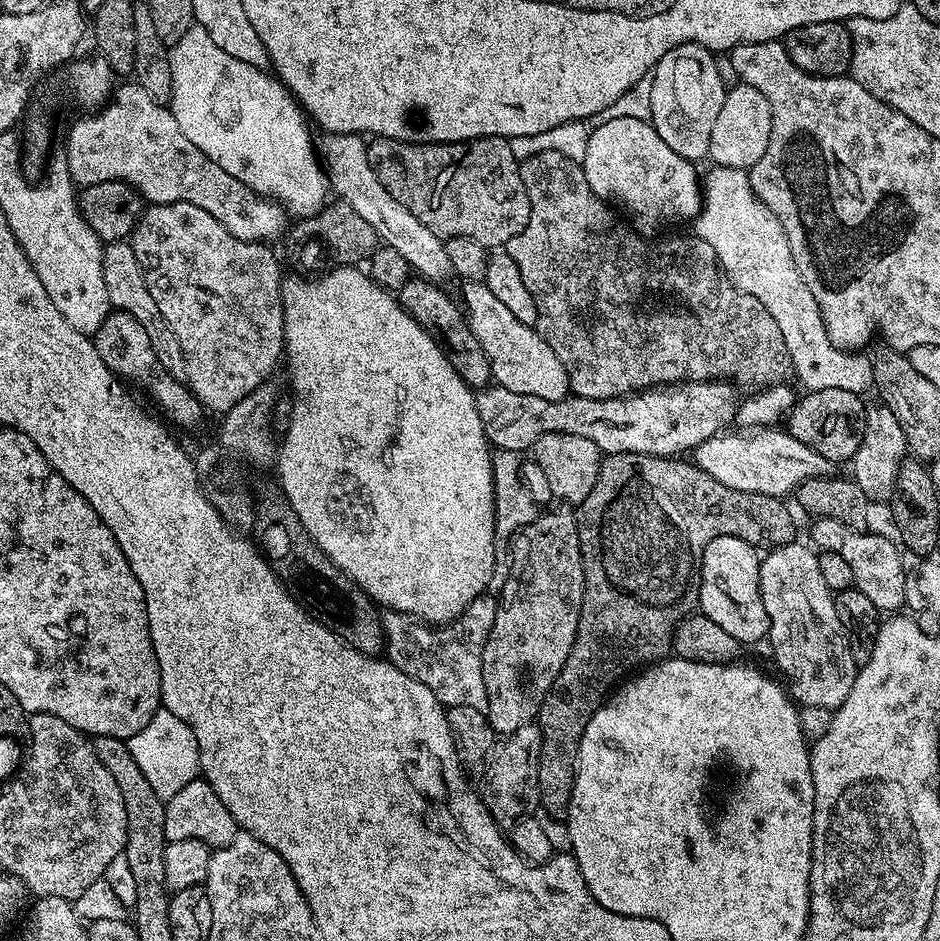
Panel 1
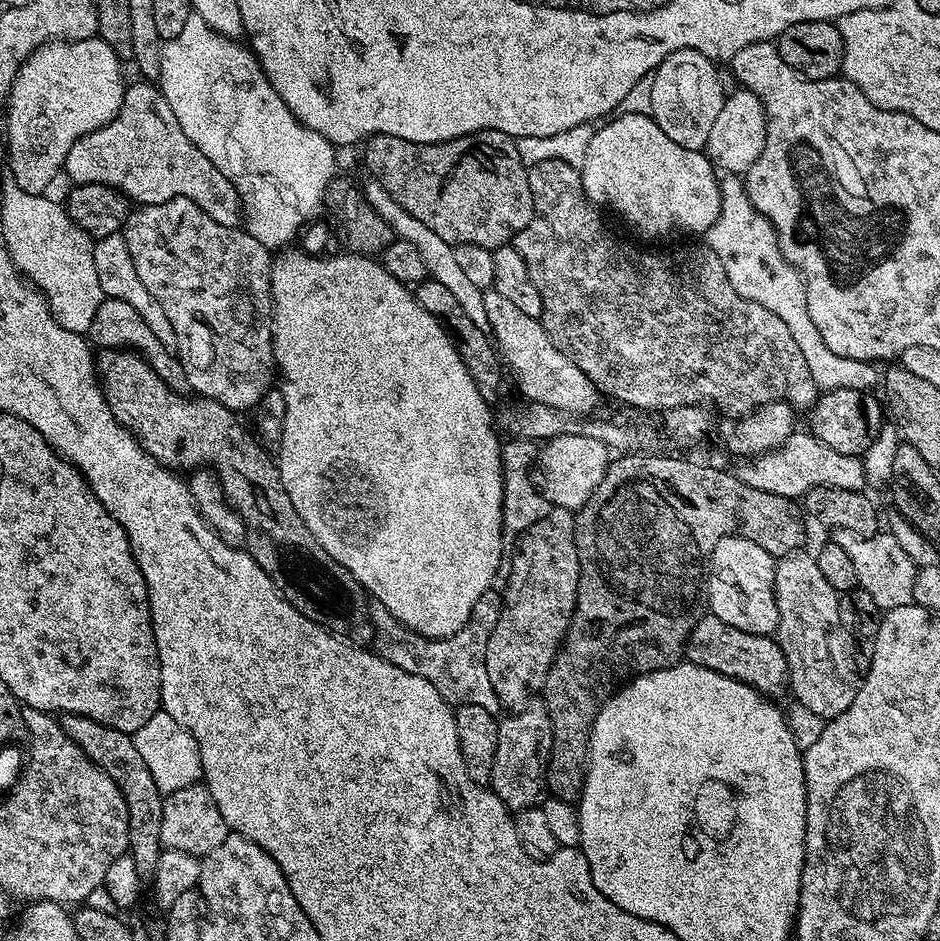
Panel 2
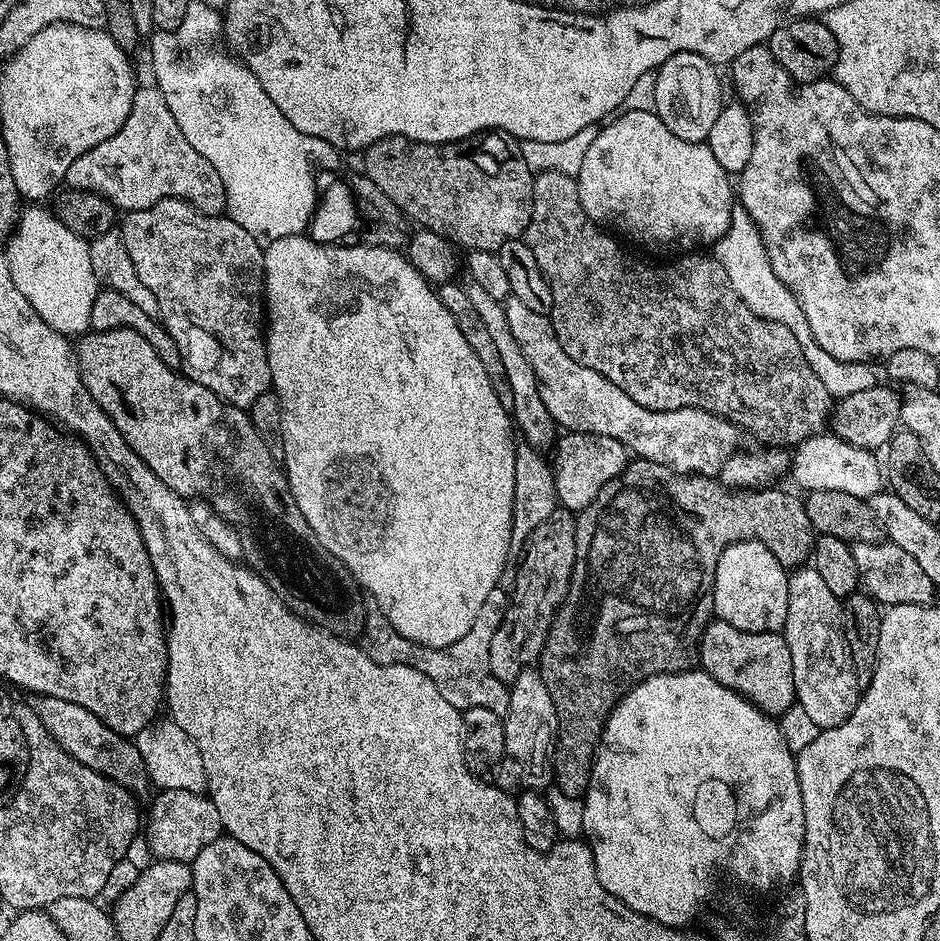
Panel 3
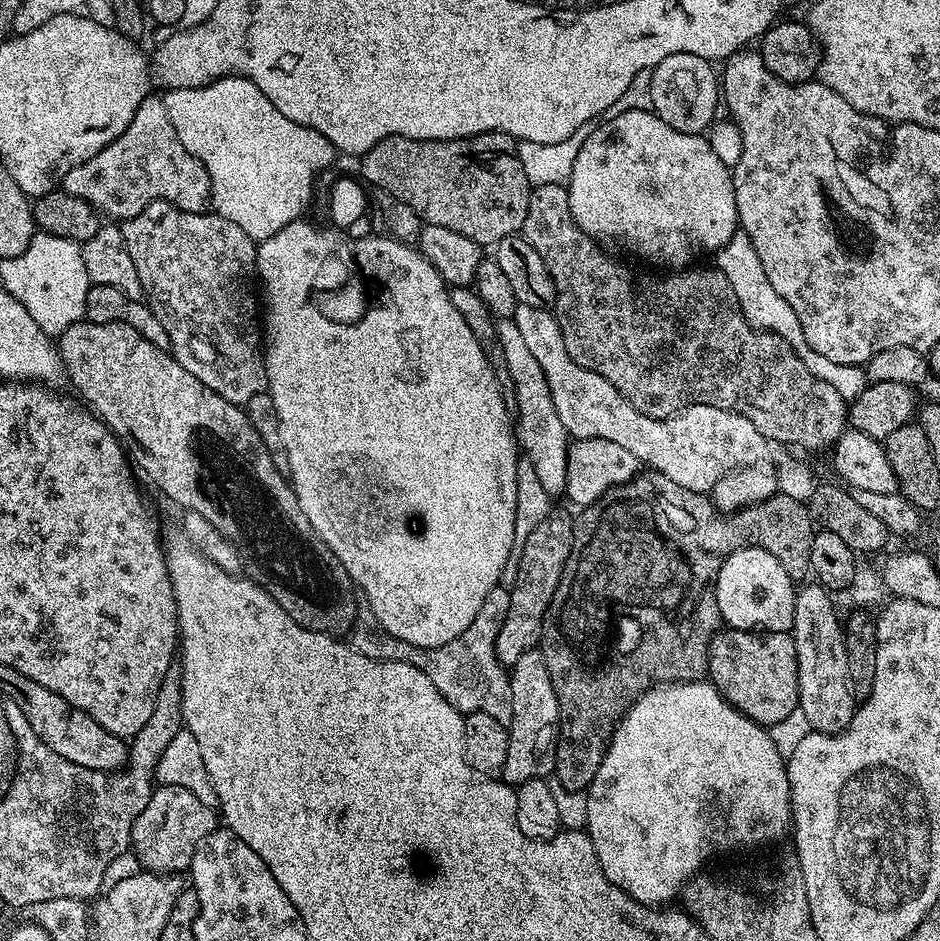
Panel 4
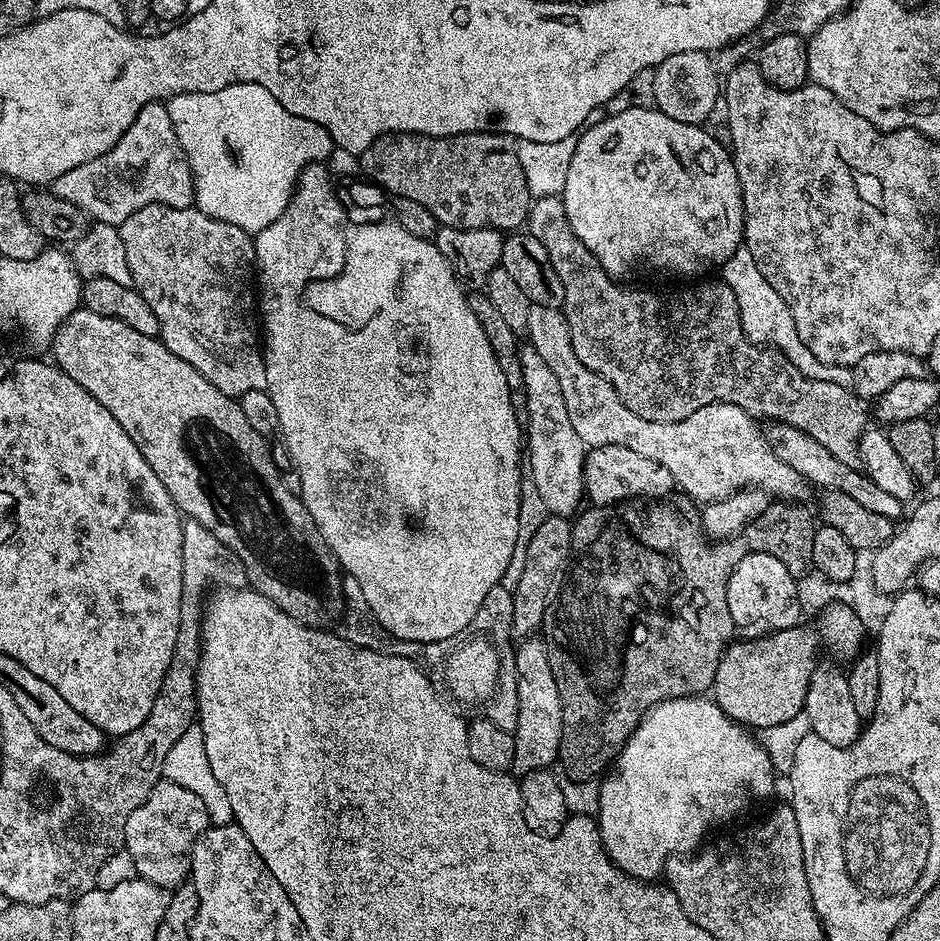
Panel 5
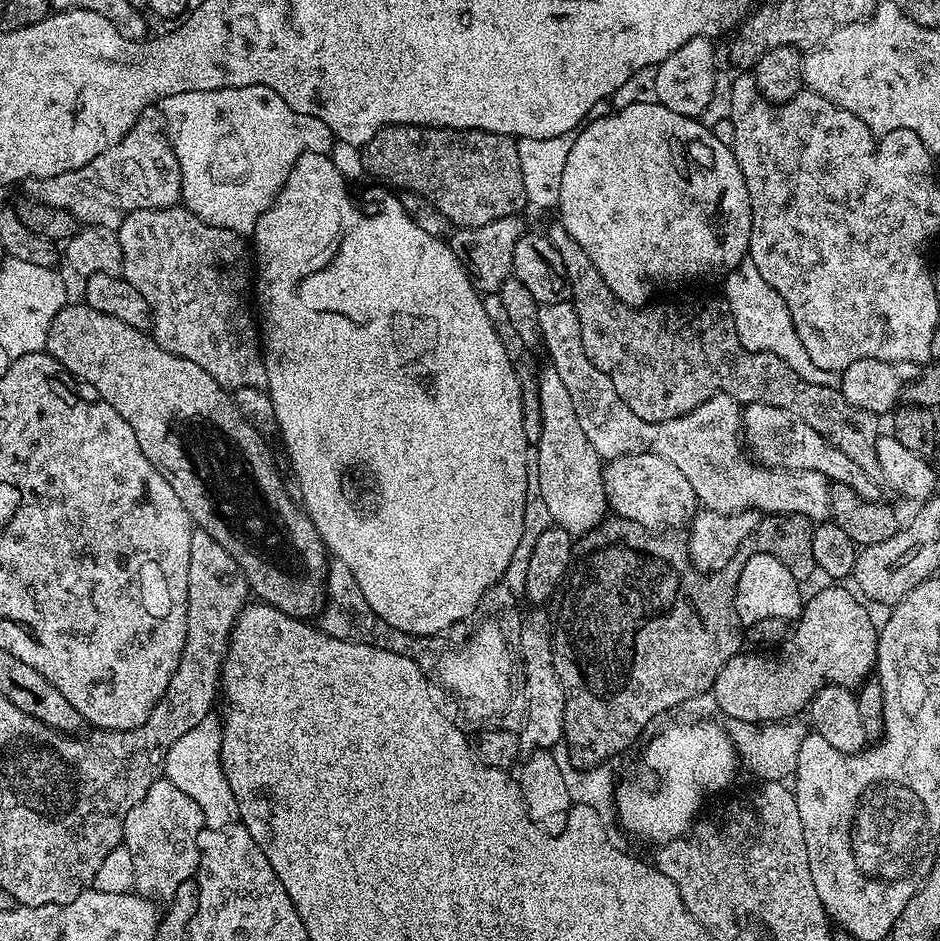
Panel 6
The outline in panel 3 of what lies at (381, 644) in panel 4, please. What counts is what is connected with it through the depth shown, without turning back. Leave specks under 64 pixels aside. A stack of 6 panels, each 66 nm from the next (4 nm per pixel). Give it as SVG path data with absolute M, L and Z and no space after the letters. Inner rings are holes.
M499 586L490 590L474 626L470 626L470 630L466 630L458 642L450 642L450 646L441 648L423 648L421 644L410 642L410 638L402 638L402 634L398 634L398 630L394 630L394 626L390 626L390 622L380 613L380 609L372 606L367 609L364 633L358 638L358 647L382 666L405 664L426 674L426 678L438 686L442 698L446 698L450 706L461 710L486 706L486 710L494 710L494 714L503 716L508 710L509 685L494 678L490 670L490 641L502 626L509 599L509 593Z

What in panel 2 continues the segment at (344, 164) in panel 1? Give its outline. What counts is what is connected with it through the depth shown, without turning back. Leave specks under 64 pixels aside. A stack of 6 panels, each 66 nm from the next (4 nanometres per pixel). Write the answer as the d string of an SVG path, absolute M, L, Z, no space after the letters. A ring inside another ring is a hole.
M369 179L367 183L368 185L363 185L362 193L368 200L368 205L384 219L399 239L410 242L410 246L414 246L418 250L418 254L422 254L422 262L426 262L429 277L442 282L442 286L446 286L446 290L450 290L450 294L454 294L455 300L462 305L463 312L474 321L474 326L487 330L490 326L490 318L486 318L485 289L474 286L474 282L469 282L465 277L454 258L453 245L438 238L438 234L434 234L434 230L430 230L430 226L418 222L418 218L414 218L414 214L402 210L402 206L398 206L398 202L394 202L394 198L390 198L390 194L377 180Z

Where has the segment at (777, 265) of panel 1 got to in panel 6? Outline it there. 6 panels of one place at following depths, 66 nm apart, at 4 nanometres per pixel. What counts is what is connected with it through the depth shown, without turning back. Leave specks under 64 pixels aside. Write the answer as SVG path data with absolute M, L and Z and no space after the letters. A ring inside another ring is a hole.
M745 258L734 271L723 277L722 284L724 284L723 299L728 301L734 314L734 326L746 350L765 352L782 358L782 362L786 362L790 370L806 378L806 382L830 385L837 383L837 373L822 370L822 366L814 366L810 354L806 354L806 346L802 346L802 338L798 338L798 330L794 330L794 322L790 318L786 302L778 294L778 290L774 290L774 286L770 286L770 282L762 278L762 273L758 271L758 266L754 266L752 260Z

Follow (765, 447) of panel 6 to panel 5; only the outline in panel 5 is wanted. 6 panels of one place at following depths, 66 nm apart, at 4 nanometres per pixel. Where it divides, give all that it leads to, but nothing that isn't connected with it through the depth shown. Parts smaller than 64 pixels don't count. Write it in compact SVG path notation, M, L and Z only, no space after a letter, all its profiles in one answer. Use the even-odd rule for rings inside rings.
M772 422L767 425L766 435L768 443L780 453L780 459L786 462L786 466L794 466L794 470L798 470L798 474L802 474L809 485L817 484L820 490L836 489L850 494L865 509L882 514L893 522L899 521L905 515L905 501L886 494L886 490L875 485L872 479L859 467L834 458L834 454L830 454L830 450L826 450L821 444L814 442L814 438L810 438L810 434L789 424Z

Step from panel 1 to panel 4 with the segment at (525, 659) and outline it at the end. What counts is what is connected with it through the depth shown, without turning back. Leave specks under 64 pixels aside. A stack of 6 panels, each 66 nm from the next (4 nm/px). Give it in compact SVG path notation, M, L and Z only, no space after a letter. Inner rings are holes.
M553 510L546 515L541 523L530 533L526 540L526 546L522 549L521 566L518 568L516 584L510 589L510 610L506 610L506 618L502 622L502 630L498 630L496 639L496 653L501 664L511 666L518 662L526 653L533 651L540 643L544 615L548 612L550 602L560 585L560 579L564 573L566 562L572 556L572 539L574 538L574 516L573 513L559 512Z

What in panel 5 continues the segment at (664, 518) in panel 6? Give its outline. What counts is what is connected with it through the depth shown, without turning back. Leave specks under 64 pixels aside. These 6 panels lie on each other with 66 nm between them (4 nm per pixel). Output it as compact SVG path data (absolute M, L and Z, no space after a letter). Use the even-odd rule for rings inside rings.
M607 444L587 449L584 458L584 495L593 505L632 502L637 499L635 496L664 498L671 488L676 487L676 479L672 477L670 470L666 470L666 466L650 458L642 458L642 454L634 454L634 450L626 450L624 445Z

